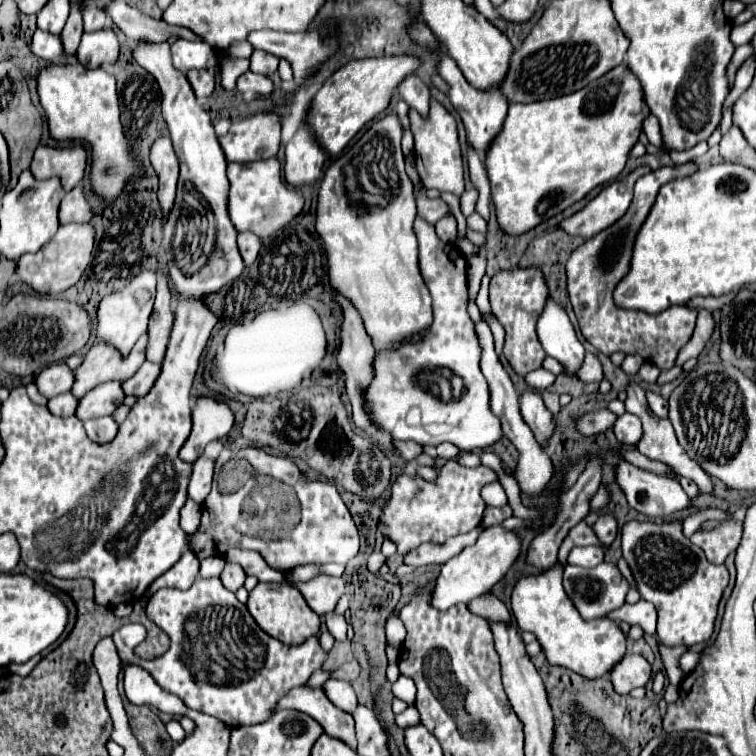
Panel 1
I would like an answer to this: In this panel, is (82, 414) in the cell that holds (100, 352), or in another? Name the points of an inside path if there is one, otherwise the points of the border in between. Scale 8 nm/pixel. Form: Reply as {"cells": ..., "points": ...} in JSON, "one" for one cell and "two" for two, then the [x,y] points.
{"cells":"two","points":[[80,399],[99,384],[110,382],[111,380],[123,382]]}

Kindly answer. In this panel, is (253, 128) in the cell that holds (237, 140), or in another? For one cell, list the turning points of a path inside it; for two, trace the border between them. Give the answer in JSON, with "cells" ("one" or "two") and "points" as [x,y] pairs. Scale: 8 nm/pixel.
{"cells":"one","points":[[242,139]]}

